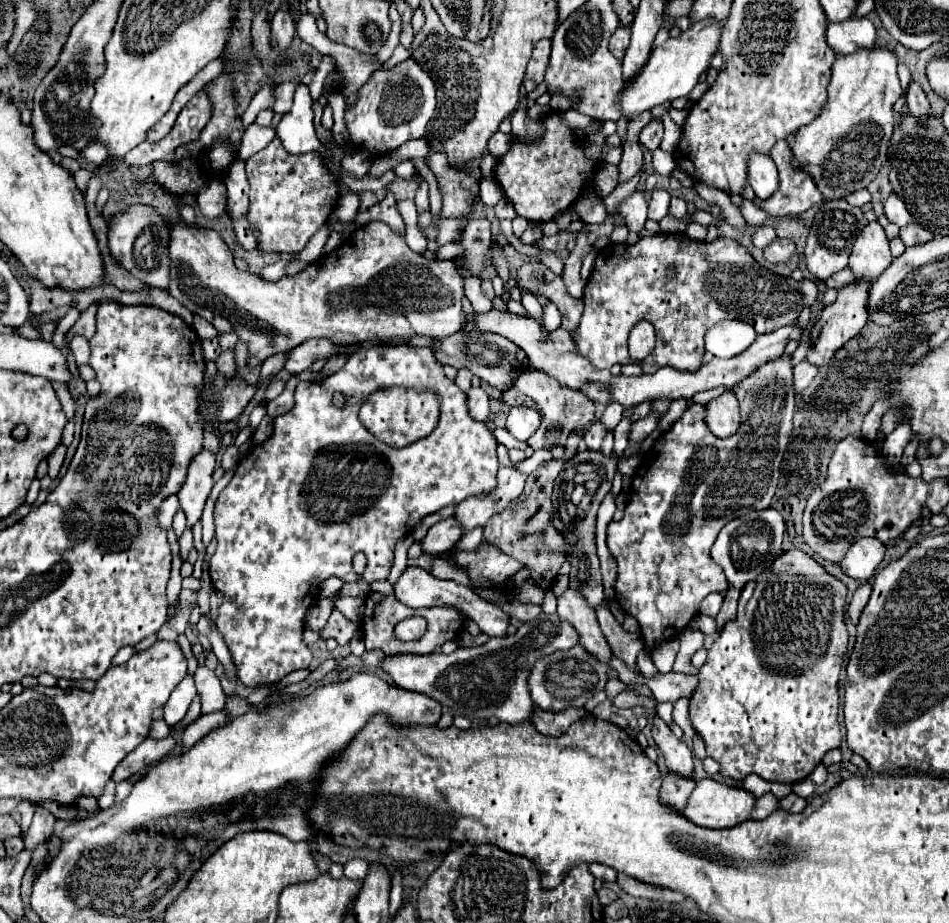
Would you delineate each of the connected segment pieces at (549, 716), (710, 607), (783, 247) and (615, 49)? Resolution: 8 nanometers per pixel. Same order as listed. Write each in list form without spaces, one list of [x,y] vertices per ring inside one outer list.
[[[535,707],[533,725],[543,735],[561,737],[569,729],[569,725],[585,719],[587,715],[589,715],[589,711],[585,711],[585,709],[565,709],[561,713],[551,713],[551,711],[543,711],[543,709]]]
[[[719,593],[709,595],[709,597],[701,603],[701,613],[715,617],[715,615],[719,613],[719,609],[721,609],[721,603],[723,603],[723,595],[719,595]]]
[[[777,239],[765,249],[765,259],[771,263],[787,263],[795,255],[795,243],[789,239]]]
[[[619,21],[619,27],[613,33],[613,39],[609,39],[609,51],[613,57],[621,59],[625,55],[625,49],[629,47],[629,37],[631,37],[631,25],[623,25]]]

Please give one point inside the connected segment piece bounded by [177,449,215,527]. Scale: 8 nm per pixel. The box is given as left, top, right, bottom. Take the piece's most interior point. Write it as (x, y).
(192, 496)

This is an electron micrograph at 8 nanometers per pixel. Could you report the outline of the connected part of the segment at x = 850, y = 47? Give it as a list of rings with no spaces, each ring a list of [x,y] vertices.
[[[849,19],[827,25],[827,43],[837,53],[855,53],[859,49],[875,49],[877,31],[869,19]]]

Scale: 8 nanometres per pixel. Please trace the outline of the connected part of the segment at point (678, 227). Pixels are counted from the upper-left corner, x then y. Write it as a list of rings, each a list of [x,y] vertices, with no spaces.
[[[666,216],[660,222],[660,232],[661,233],[674,233],[674,232],[684,232],[687,228],[687,225],[690,224],[689,219],[685,221],[677,221],[672,217]]]

